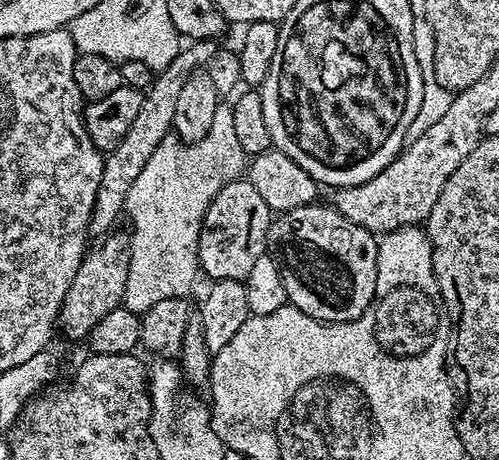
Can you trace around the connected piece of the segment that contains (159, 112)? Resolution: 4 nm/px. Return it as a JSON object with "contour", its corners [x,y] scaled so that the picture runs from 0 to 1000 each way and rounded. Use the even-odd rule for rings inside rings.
{"contour":[[[429,83],[403,91],[379,89],[375,96],[363,98],[349,130],[341,130],[341,139],[333,139],[333,148],[319,152],[305,172],[305,185],[287,198],[285,235],[277,235],[277,254],[269,259],[269,270],[261,270],[261,287],[253,287],[253,296],[244,296],[244,304],[228,324],[208,335],[204,393],[196,400],[196,426],[188,426],[188,452],[176,487],[178,511],[214,511],[230,493],[224,489],[244,474],[248,437],[269,391],[277,391],[277,380],[293,361],[293,348],[301,343],[309,322],[347,289],[345,263],[355,237],[355,215],[373,174],[393,152],[415,146],[417,126],[429,122],[429,113],[443,107],[443,93]]]}

